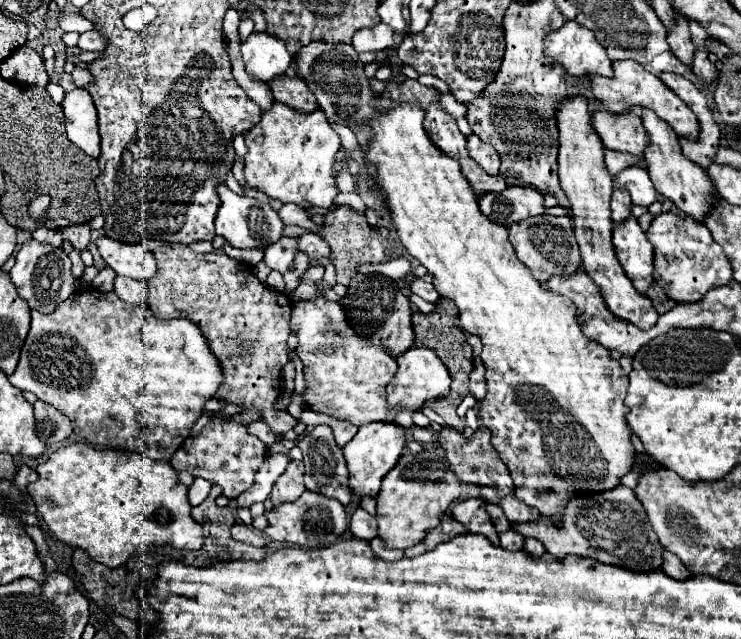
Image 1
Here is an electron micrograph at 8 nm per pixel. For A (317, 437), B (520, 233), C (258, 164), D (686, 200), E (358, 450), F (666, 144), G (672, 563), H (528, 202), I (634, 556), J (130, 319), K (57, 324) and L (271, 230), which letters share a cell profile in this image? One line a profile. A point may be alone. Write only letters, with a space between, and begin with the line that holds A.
A
B
C
D F
E
G
H
I
J K
L

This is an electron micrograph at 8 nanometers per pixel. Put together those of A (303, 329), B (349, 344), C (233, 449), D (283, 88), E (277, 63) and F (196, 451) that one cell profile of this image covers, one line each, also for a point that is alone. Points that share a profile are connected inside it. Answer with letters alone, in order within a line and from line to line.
A B
C F
D
E

